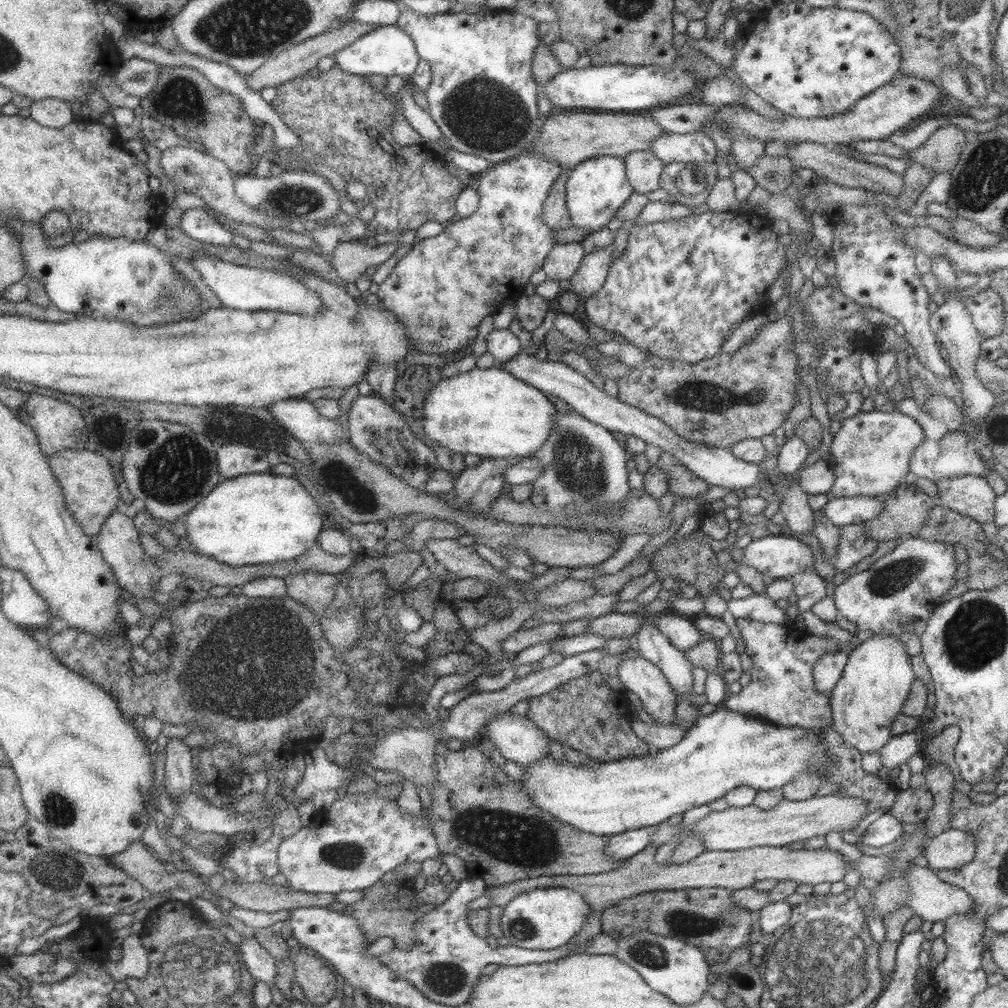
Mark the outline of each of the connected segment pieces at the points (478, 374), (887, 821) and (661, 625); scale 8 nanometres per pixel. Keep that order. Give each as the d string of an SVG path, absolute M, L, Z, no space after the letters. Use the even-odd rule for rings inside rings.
M499 366L487 369L474 367L454 377L442 378L425 397L422 409L424 433L429 440L437 442L439 446L456 453L460 452L462 455L475 454L483 459L502 459L509 456L522 458L520 462L504 470L504 481L510 485L531 483L540 475L543 466L539 459L531 456L541 448L544 440L547 440L558 416L555 406L544 392L525 384L522 380L517 380Z
M885 812L867 826L857 843L879 848L900 838L905 829L906 826Z
M680 613L658 615L656 627L659 633L679 651L687 651L702 640L703 634L694 625L691 617Z

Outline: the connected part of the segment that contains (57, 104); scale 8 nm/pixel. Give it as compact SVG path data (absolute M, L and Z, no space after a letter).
M47 98L32 102L31 116L49 128L63 128L78 119L71 103L59 98Z

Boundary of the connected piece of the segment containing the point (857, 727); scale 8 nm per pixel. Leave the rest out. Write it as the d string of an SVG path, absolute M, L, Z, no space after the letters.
M874 635L861 642L848 656L841 676L828 696L831 707L831 726L841 735L844 743L856 748L861 754L878 751L890 738L890 726L901 713L901 707L908 697L915 676L911 669L911 658L905 646L895 636Z

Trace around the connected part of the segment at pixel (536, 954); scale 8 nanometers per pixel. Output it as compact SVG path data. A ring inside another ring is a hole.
M465 877L453 885L447 900L436 909L429 911L412 924L412 932L416 938L408 948L399 950L393 945L391 951L380 954L382 965L393 971L393 976L407 980L425 999L443 1006L461 1007L471 996L473 988L481 978L481 970L486 964L521 966L524 964L541 964L553 962L572 954L585 953L592 945L592 940L583 941L576 949L568 944L549 950L526 949L513 945L490 948L484 937L477 936L468 923L467 904L479 898L486 890L486 884L480 878Z

